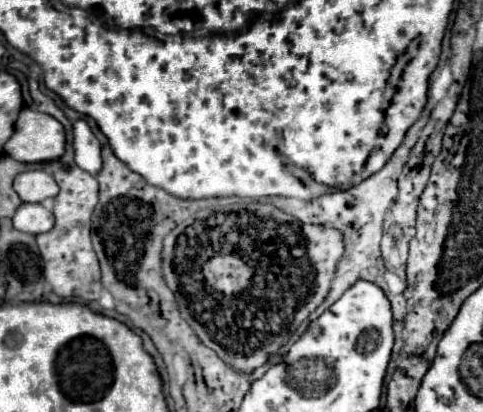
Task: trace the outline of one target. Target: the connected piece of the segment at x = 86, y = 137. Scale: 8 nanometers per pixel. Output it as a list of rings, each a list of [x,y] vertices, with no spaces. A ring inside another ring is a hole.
[[[86,121],[74,123],[74,151],[76,151],[76,165],[90,175],[96,175],[102,169],[102,155],[100,155],[100,141],[92,133]]]

